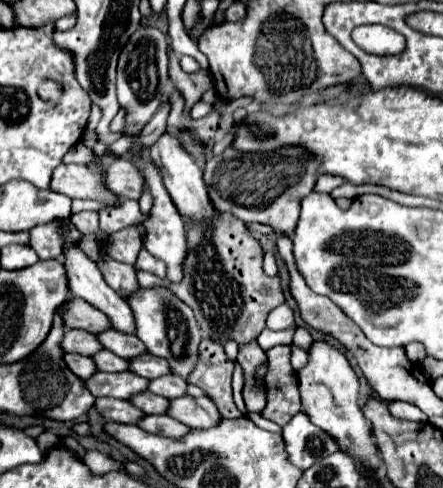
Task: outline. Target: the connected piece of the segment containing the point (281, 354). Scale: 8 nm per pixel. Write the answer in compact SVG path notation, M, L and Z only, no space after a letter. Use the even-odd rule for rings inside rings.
M276 345L268 349L268 403L262 417L284 427L302 407L298 393L298 377L290 365L290 349L286 345Z

